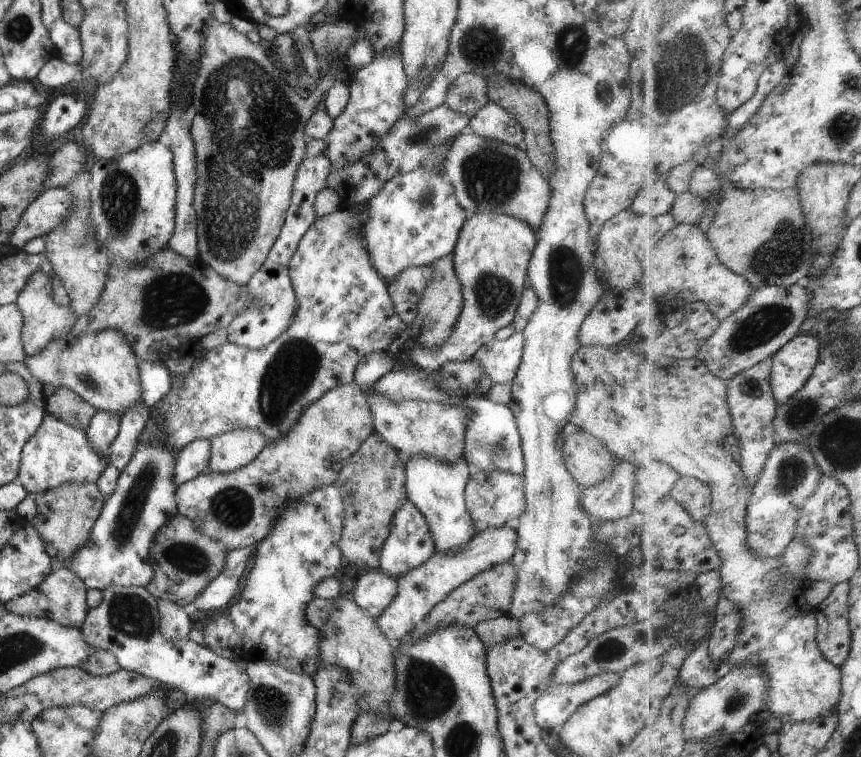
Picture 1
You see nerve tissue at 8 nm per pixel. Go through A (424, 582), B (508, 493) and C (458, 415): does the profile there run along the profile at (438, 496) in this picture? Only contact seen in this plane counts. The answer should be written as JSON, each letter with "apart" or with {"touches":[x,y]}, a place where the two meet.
{"A":{"touches":[456,548]},"B":{"touches":[465,505]},"C":{"touches":[435,458]}}

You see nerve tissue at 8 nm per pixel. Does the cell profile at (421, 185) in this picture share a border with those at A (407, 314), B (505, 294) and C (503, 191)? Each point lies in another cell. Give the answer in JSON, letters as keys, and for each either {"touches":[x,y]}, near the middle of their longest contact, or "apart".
{"A":{"touches":[406,267]},"B":{"touches":[457,235]},"C":{"touches":[453,194]}}

